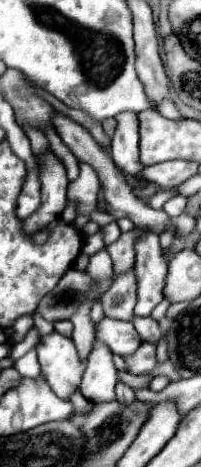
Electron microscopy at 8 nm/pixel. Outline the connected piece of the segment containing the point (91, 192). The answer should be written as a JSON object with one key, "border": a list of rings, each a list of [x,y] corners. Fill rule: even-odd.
{"border":[[[79,163],[79,177],[77,181],[73,181],[69,185],[69,199],[75,201],[79,207],[79,213],[87,213],[91,215],[93,221],[97,221],[101,227],[109,225],[115,221],[115,217],[111,215],[101,215],[97,213],[97,191],[99,191],[99,177],[95,173],[95,169],[87,163]]]}

